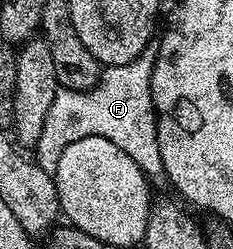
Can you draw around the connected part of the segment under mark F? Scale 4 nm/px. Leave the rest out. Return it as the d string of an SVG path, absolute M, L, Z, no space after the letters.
M149 46L141 55L133 58L133 62L104 67L94 88L84 92L60 88L53 98L53 103L49 105L49 115L46 116L45 126L41 129L41 138L33 149L33 159L41 166L41 170L53 174L65 146L78 142L81 138L96 136L109 138L113 146L121 146L121 150L125 150L125 154L129 154L129 158L133 158L133 162L141 166L148 181L155 184L166 181L151 93L153 66L158 53L158 47Z

